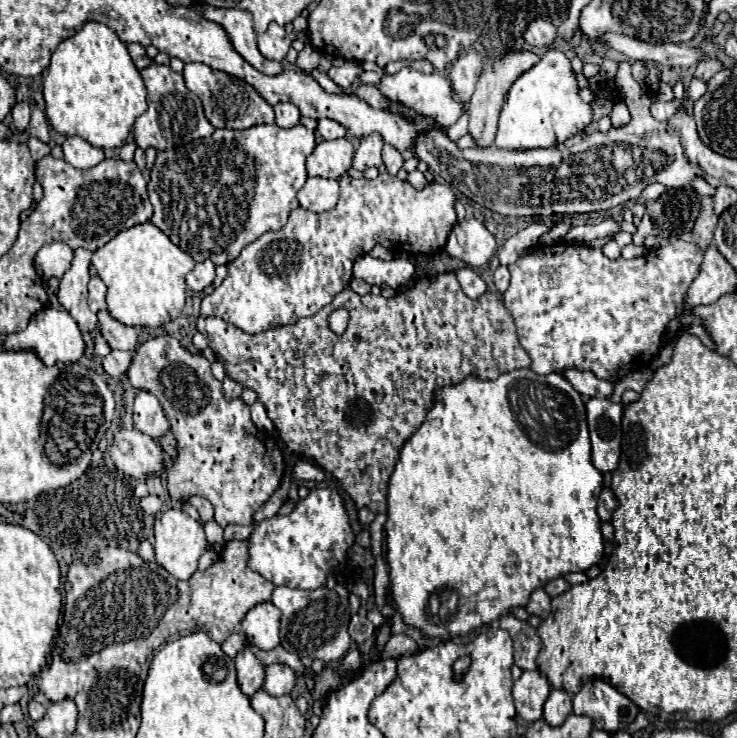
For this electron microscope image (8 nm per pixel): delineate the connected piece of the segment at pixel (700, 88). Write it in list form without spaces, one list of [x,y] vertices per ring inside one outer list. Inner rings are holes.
[[[692,79],[688,85],[688,99],[698,101],[706,91],[706,83],[700,83],[700,79]]]

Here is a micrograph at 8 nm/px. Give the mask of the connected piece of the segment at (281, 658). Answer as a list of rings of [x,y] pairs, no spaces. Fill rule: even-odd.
[[[244,641],[244,645],[246,645],[264,665],[270,665],[270,663],[284,663],[284,665],[292,667],[296,673],[310,671],[310,669],[306,669],[306,667],[300,663],[300,659],[298,659],[296,655],[292,655],[290,651],[286,651],[282,645],[270,649],[270,651],[262,651],[262,649],[258,649],[254,643],[250,643],[250,641]]]

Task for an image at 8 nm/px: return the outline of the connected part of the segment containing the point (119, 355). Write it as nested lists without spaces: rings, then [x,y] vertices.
[[[110,351],[102,359],[102,367],[104,367],[104,371],[110,377],[120,377],[128,369],[128,363],[130,361],[132,361],[132,353],[130,351]]]

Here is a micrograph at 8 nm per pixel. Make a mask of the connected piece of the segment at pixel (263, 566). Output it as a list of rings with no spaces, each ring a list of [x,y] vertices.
[[[312,489],[290,515],[274,515],[252,525],[248,537],[248,567],[274,585],[292,589],[322,587],[332,573],[346,573],[346,553],[354,533],[340,495],[332,489]]]

